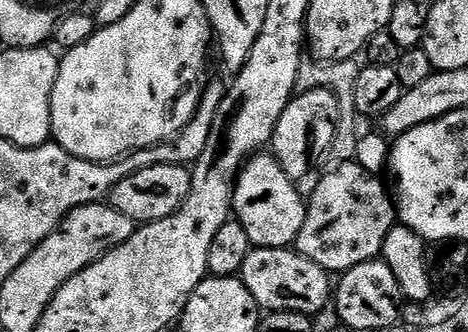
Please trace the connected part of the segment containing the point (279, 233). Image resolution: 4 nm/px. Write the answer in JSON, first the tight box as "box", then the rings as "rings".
{"box":[233,151,307,249],"rings":[[[260,151],[243,166],[239,178],[235,180],[235,204],[233,217],[245,227],[245,235],[249,235],[252,246],[260,249],[286,249],[294,246],[301,227],[305,227],[307,201],[299,194],[300,186],[291,180],[281,167],[281,163],[270,152]]]}

